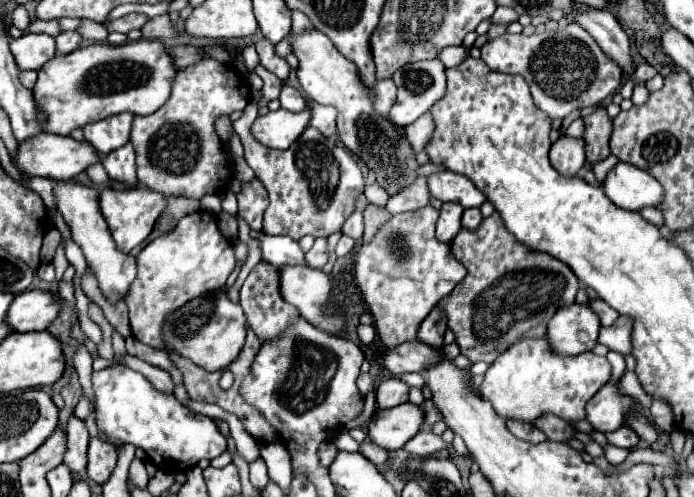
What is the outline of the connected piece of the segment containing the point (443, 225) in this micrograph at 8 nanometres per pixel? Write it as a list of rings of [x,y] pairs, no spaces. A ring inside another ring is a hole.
[[[453,202],[443,204],[439,222],[437,222],[437,240],[439,242],[449,244],[457,236],[457,232],[461,230],[461,214],[463,214],[463,208],[459,204],[453,204]]]

